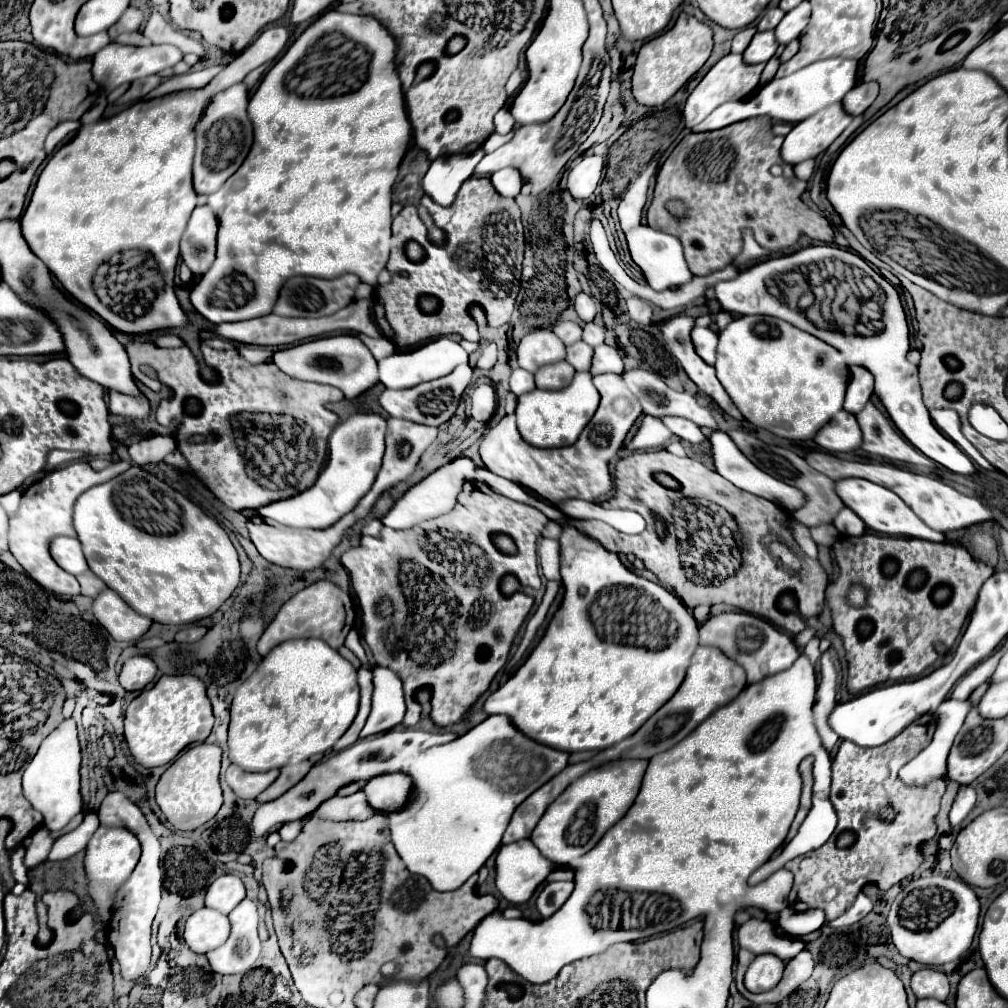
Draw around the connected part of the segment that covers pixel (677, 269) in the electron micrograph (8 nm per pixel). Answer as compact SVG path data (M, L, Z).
M637 226L627 234L627 244L629 244L629 252L631 252L633 262L643 270L643 276L649 282L649 286L665 290L665 288L681 286L681 284L691 280L693 274L687 270L681 242L675 236L657 232L649 226Z

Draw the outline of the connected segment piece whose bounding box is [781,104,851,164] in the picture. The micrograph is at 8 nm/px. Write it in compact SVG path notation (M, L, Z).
M831 104L815 112L807 120L795 124L785 136L781 158L787 164L799 164L807 158L819 156L849 126L849 122L851 116L845 114L841 104Z

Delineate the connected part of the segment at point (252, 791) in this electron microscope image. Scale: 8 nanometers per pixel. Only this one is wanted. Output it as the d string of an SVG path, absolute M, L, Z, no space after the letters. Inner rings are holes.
M231 764L227 768L225 780L231 786L231 790L243 798L257 798L267 786L273 784L273 780L279 776L279 770L269 770L269 772L261 772L261 774L251 774L251 772L243 772L239 766Z

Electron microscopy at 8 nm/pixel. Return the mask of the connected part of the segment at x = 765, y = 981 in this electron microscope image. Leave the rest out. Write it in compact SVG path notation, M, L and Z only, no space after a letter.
M759 954L745 972L745 988L749 992L767 992L775 988L783 974L783 960L771 954Z

